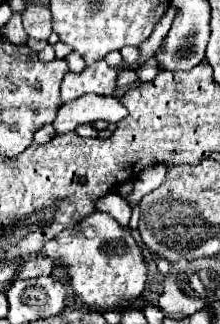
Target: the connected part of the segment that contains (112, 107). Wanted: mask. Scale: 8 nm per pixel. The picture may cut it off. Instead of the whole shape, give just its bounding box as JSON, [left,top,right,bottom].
[53,94,127,130]

